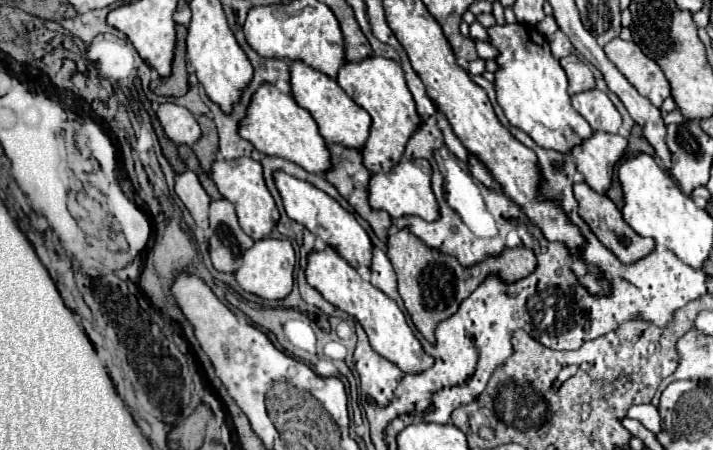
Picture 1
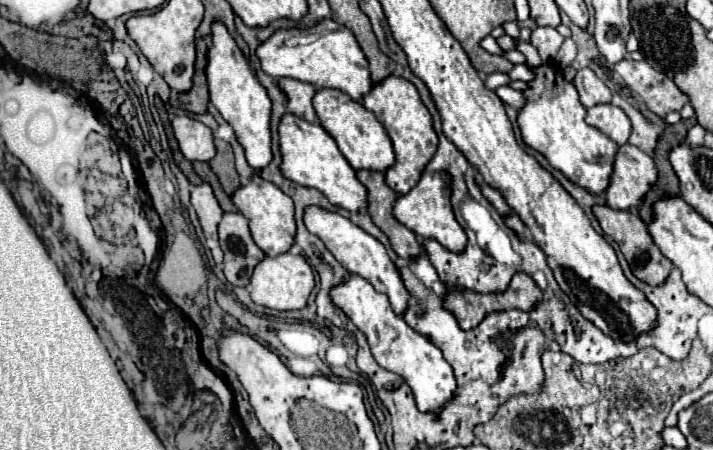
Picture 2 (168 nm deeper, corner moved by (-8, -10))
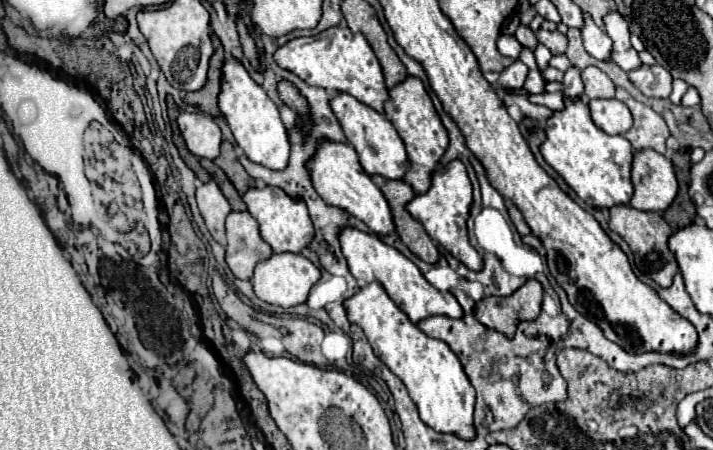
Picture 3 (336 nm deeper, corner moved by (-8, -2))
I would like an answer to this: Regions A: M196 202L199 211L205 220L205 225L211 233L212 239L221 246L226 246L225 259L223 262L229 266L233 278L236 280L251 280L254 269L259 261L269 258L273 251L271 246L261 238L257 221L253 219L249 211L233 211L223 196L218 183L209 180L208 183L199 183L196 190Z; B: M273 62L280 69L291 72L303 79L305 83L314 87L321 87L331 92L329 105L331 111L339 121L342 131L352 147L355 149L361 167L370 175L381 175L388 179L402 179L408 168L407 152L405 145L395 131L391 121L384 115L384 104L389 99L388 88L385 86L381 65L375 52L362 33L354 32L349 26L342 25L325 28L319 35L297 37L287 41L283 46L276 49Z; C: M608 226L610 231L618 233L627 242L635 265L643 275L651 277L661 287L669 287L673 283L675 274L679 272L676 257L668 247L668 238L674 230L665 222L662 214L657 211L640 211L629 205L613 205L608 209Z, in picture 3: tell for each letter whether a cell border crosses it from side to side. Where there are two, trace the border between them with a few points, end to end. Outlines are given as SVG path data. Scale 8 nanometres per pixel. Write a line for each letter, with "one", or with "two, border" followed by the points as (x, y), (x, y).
A: two, border (231, 210), (226, 215), (224, 221), (226, 245)
B: two, border (331, 94), (336, 91), (348, 92), (383, 114)
C: one

